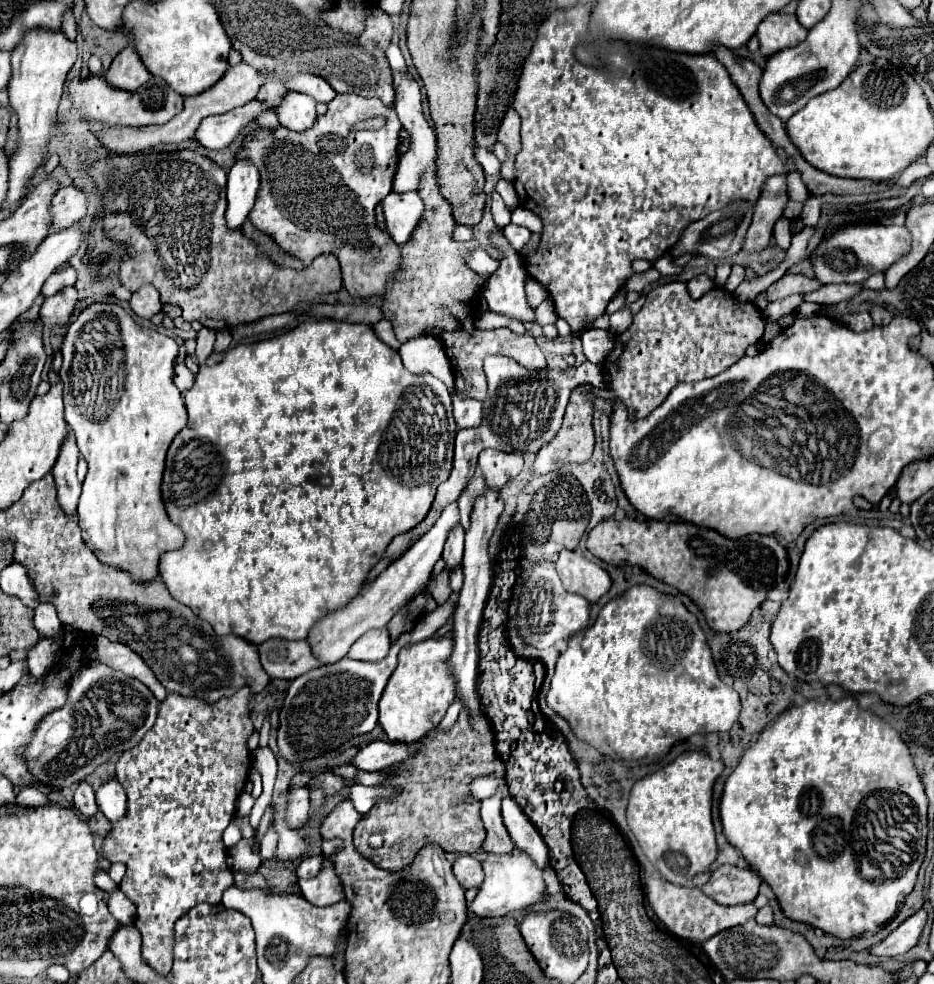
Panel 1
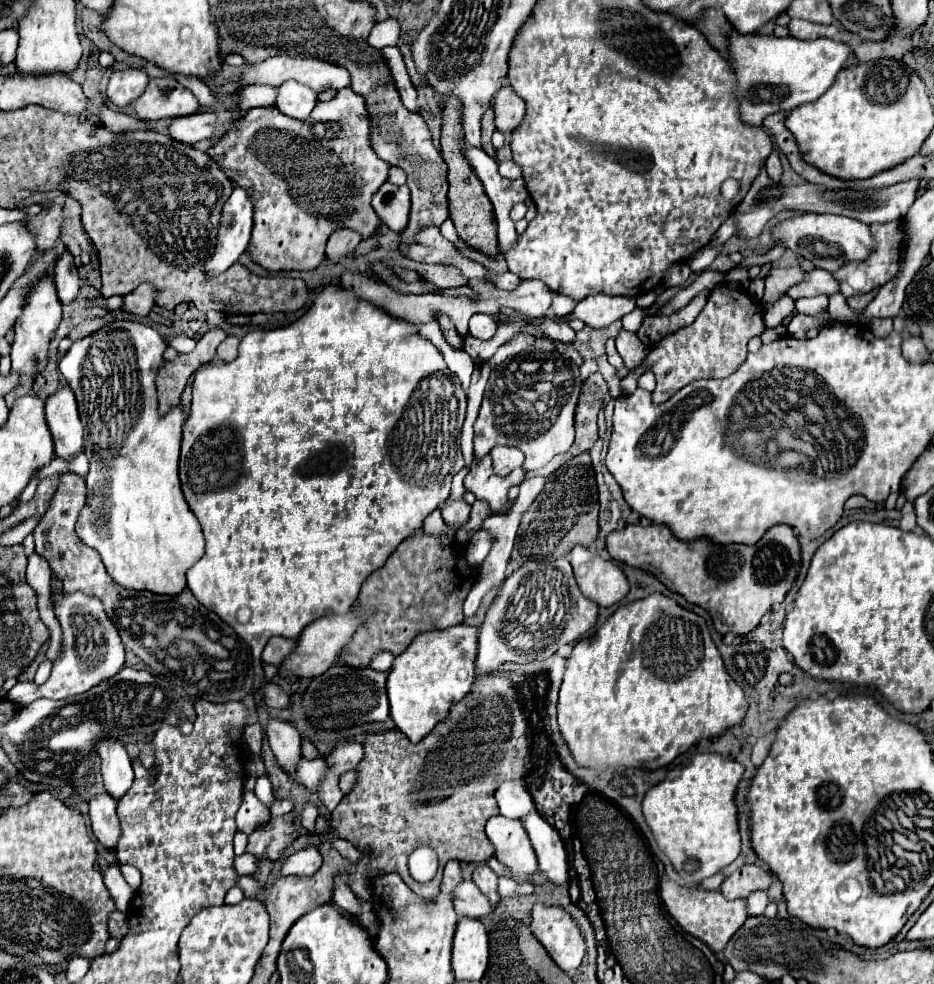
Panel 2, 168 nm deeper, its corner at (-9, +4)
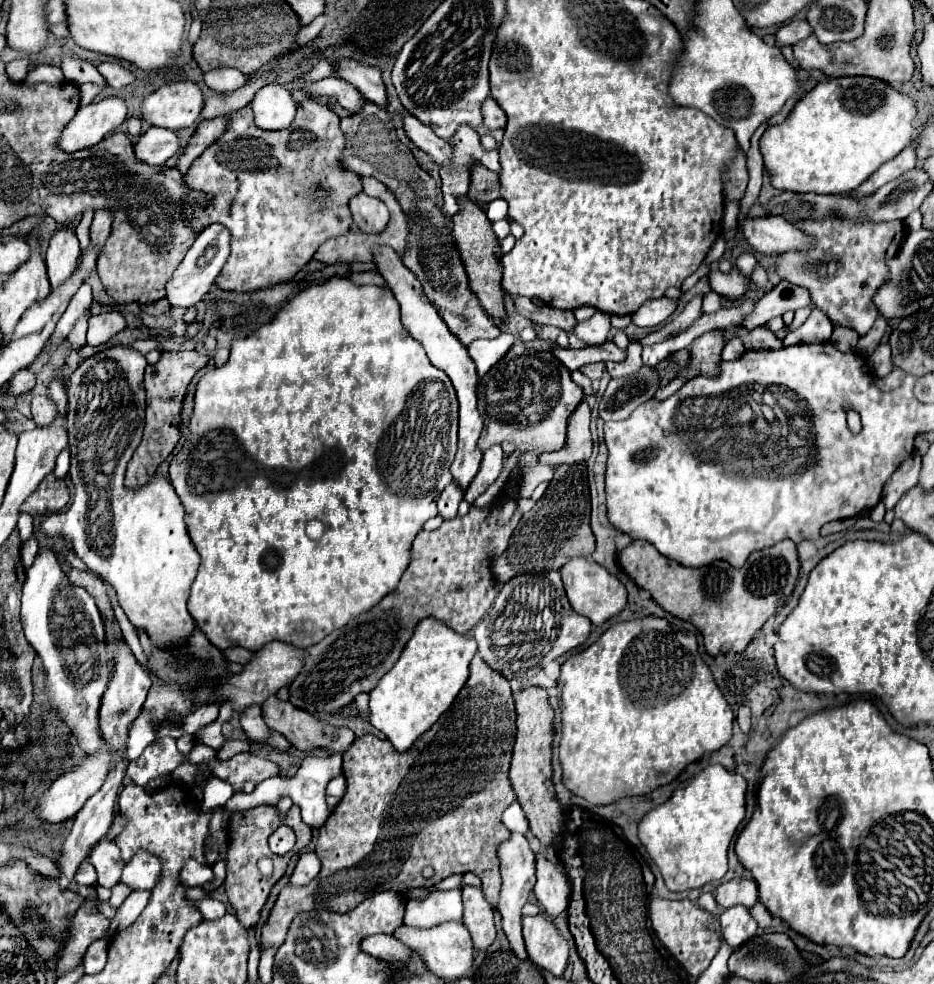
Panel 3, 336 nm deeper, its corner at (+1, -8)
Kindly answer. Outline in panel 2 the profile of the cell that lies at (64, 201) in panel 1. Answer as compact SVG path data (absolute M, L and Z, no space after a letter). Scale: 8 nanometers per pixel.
M51 205L45 211L41 211L39 215L29 217L29 227L31 227L31 231L35 231L39 251L53 247L57 243L57 239L61 237L65 219L67 219L65 205Z

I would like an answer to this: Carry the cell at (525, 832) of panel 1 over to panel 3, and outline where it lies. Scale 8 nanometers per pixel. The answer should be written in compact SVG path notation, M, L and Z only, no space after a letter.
M537 855L537 883L535 883L535 897L539 901L541 911L557 919L569 907L571 887L565 877L545 855Z

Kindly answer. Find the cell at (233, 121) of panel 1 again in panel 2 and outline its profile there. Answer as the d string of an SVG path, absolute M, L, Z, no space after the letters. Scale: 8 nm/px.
M199 111L193 115L187 115L183 119L175 119L169 127L171 137L179 139L181 143L193 145L203 139L211 139L217 129L217 115L209 111Z

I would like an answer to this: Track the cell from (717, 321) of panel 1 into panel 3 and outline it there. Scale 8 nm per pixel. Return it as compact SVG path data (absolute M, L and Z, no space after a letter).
M711 331L711 333L701 335L701 337L695 339L695 343L691 345L691 347L693 347L693 357L691 357L691 361L689 361L689 365L687 365L685 369L689 369L689 367L699 367L699 369L701 369L701 375L715 377L715 375L717 375L717 365L721 363L719 353L721 353L723 345L725 345L725 339L723 339L723 335L721 335L719 331Z

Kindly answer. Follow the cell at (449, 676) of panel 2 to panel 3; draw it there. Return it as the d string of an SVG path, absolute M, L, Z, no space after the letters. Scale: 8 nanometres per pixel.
M423 619L415 627L415 635L395 667L369 693L369 723L379 729L397 751L407 751L413 741L451 707L469 677L469 663L475 653L475 639L451 631L451 627L439 619Z

